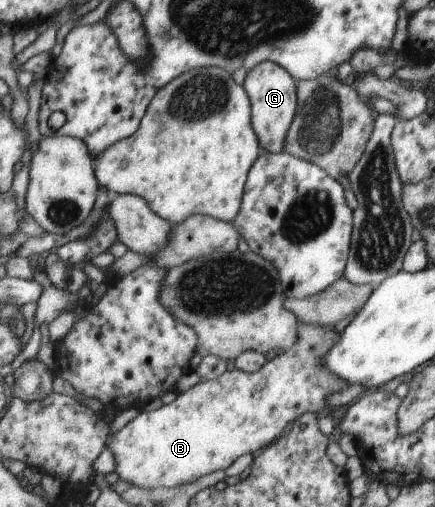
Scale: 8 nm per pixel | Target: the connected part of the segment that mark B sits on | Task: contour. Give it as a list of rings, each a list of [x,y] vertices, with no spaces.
[[[302,322],[296,327],[296,333],[296,343],[268,356],[260,371],[246,373],[235,368],[233,371],[226,370],[216,379],[201,380],[189,390],[177,392],[176,399],[171,403],[154,411],[142,410],[123,429],[109,436],[107,447],[110,447],[114,455],[115,471],[120,480],[144,489],[170,489],[196,481],[220,469],[228,469],[240,455],[252,455],[258,449],[270,446],[302,415],[316,414],[328,407],[326,399],[329,395],[350,387],[350,383],[322,367],[324,355],[336,345],[341,333],[336,332],[332,326],[320,327]]]

